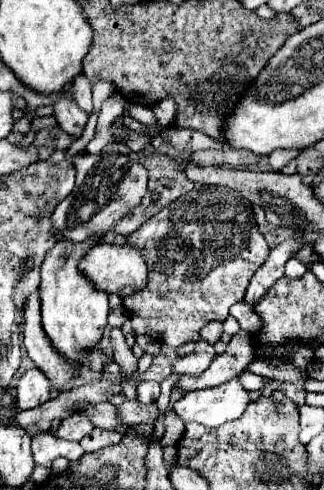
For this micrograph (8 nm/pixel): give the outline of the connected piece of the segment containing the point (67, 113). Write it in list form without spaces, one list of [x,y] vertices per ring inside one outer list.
[[[57,93],[55,97],[59,99],[59,101],[55,101],[55,117],[57,117],[59,127],[75,139],[81,137],[85,123],[87,123],[87,115],[65,93]]]

